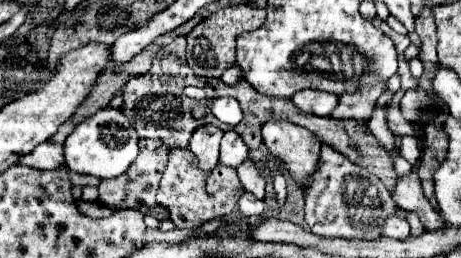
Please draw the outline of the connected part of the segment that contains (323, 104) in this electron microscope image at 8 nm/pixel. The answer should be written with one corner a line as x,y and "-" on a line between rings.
300,90
292,96
292,102
296,104
296,108
300,108
306,114
330,116
330,112
334,110
334,104
338,102
338,96
322,90

